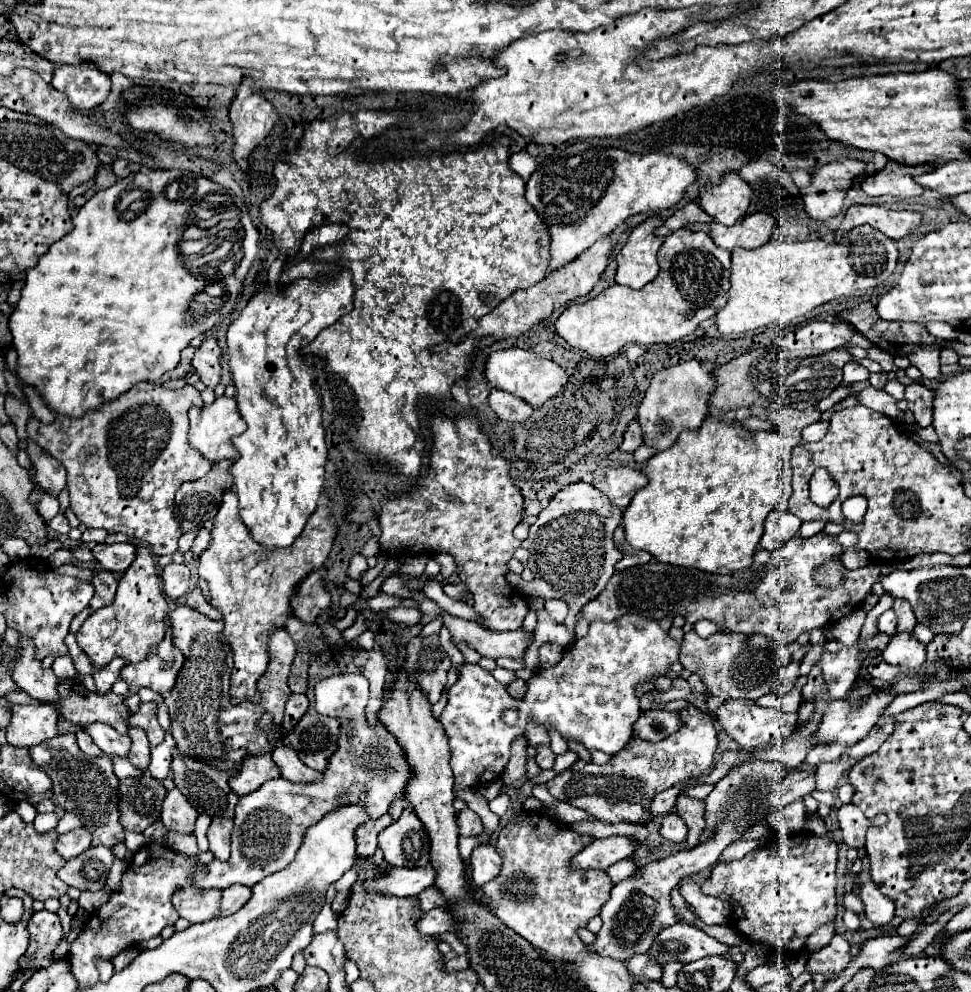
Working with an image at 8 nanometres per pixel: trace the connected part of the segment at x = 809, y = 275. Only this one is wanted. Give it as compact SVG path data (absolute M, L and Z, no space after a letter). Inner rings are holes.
M869 224L847 232L839 244L827 244L823 240L787 244L771 240L755 250L737 248L733 250L729 302L717 314L717 328L721 334L741 334L767 324L787 324L831 300L853 296L853 292L859 290L859 280L863 290L885 286L897 268L897 256L895 240L883 236ZM867 266L871 272L867 272Z

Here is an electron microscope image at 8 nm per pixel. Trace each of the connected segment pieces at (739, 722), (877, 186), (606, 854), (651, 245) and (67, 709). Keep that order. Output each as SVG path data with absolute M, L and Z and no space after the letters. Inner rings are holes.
M727 700L723 706L715 710L715 716L727 730L727 734L741 746L741 748L761 748L761 746L775 746L791 736L797 724L797 714L785 714L777 708L761 708L751 700Z
M889 160L882 170L865 177L862 185L869 196L889 194L895 198L913 198L921 196L925 190L909 174L908 165L892 160Z
M609 836L609 838L595 838L589 846L585 846L573 860L569 862L571 870L585 870L585 868L607 868L623 858L633 854L635 840L627 836Z
M651 216L631 232L627 244L617 254L617 284L629 288L643 288L657 276L657 252L663 240L655 236L655 228L659 228L661 224L663 222L657 216Z
M69 680L57 684L57 690L61 696L61 712L69 722L77 726L105 722L119 730L119 733L127 734L128 724L125 724L127 706L123 702L125 696L112 691L107 694L89 692L83 686L71 686Z

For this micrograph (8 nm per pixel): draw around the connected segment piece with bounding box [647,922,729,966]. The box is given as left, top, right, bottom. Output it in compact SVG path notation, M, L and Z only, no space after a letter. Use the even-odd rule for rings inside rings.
M677 922L661 934L657 934L657 942L653 942L651 950L647 952L651 958L661 962L661 966L669 962L693 962L705 956L719 956L727 954L729 946L717 942L715 938L707 936L697 926L689 926L685 922Z

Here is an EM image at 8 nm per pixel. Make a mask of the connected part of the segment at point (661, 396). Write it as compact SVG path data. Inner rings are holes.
M687 360L655 372L651 386L637 410L637 420L643 430L643 442L657 450L667 450L669 446L673 446L681 430L699 428L709 414L709 398L715 388L717 382L713 378L713 372L705 368L701 360Z

